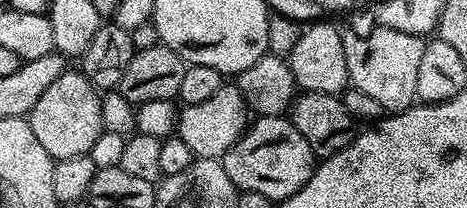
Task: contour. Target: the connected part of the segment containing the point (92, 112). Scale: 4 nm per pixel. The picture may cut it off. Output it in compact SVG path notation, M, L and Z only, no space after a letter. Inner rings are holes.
M64 72L41 92L37 104L33 104L29 121L33 136L37 136L41 148L45 148L51 158L58 160L91 153L93 144L97 144L97 136L104 131L100 97L100 91L81 72Z

